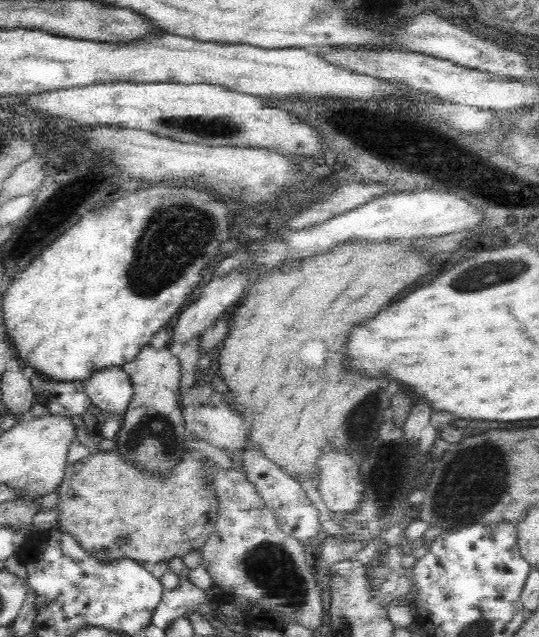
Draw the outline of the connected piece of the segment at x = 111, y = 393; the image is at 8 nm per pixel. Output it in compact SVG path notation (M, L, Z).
M109 367L92 373L84 382L91 403L105 415L123 418L134 390L129 375L121 367Z

